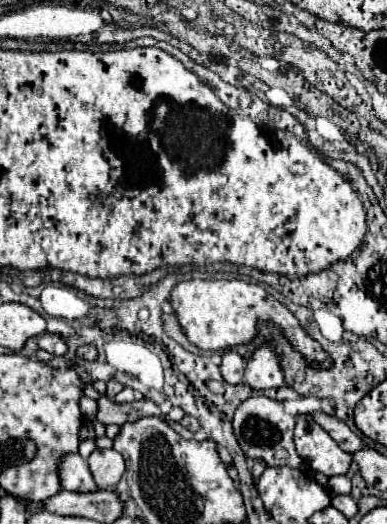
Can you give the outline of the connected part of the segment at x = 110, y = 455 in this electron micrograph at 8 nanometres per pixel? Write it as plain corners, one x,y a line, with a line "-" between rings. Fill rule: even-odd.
95,449
89,455
89,469
99,489
115,487
125,471
125,459
115,449

